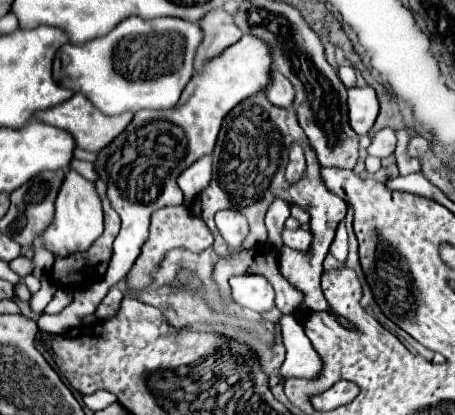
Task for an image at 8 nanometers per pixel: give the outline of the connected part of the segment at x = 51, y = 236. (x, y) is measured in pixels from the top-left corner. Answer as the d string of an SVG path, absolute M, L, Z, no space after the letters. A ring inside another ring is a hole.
M69 170L55 200L55 218L45 232L45 248L51 254L69 256L73 252L87 250L101 236L101 232L103 232L103 210L95 184L79 176L75 170Z

